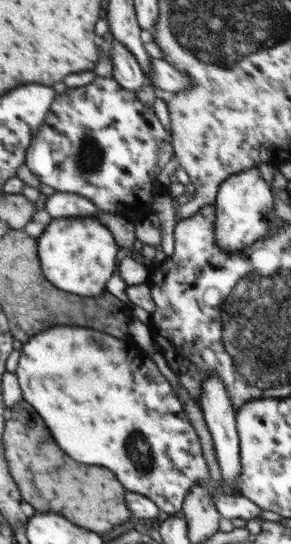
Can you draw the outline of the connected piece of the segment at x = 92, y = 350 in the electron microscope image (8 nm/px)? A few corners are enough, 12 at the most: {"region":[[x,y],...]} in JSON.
{"region":[[57,325],[16,376],[73,460],[113,468],[170,516],[196,482],[199,436],[133,341]]}

